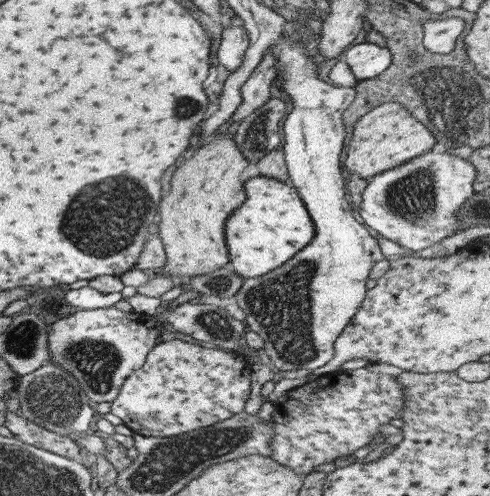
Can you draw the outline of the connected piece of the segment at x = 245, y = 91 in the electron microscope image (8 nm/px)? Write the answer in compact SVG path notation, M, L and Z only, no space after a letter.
M265 55L241 86L241 104L228 120L235 122L251 116L254 110L268 99L269 86L274 76L276 76L276 60L273 55Z

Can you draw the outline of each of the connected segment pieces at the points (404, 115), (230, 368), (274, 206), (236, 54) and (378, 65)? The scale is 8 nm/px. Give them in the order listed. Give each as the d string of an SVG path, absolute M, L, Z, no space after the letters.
M387 102L372 108L353 127L349 150L343 164L349 174L357 174L358 178L366 180L439 147L423 124L397 102Z
M179 339L158 341L147 352L141 367L122 382L117 396L110 402L110 413L117 416L133 434L165 438L230 419L243 410L250 394L250 364L241 352L225 352L209 345L190 344Z
M257 175L244 182L245 198L226 218L225 245L229 266L242 279L263 276L295 256L312 239L315 227L295 188L287 182Z
M243 27L222 28L221 40L216 52L218 64L222 64L229 73L232 73L242 61L247 45L248 36Z
M365 41L349 47L342 59L357 80L370 79L391 64L392 52L387 47Z

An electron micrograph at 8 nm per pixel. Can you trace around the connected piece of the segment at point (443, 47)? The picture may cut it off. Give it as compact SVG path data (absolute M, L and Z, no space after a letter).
M461 17L425 19L422 24L422 46L435 54L452 54L461 30L463 30Z

